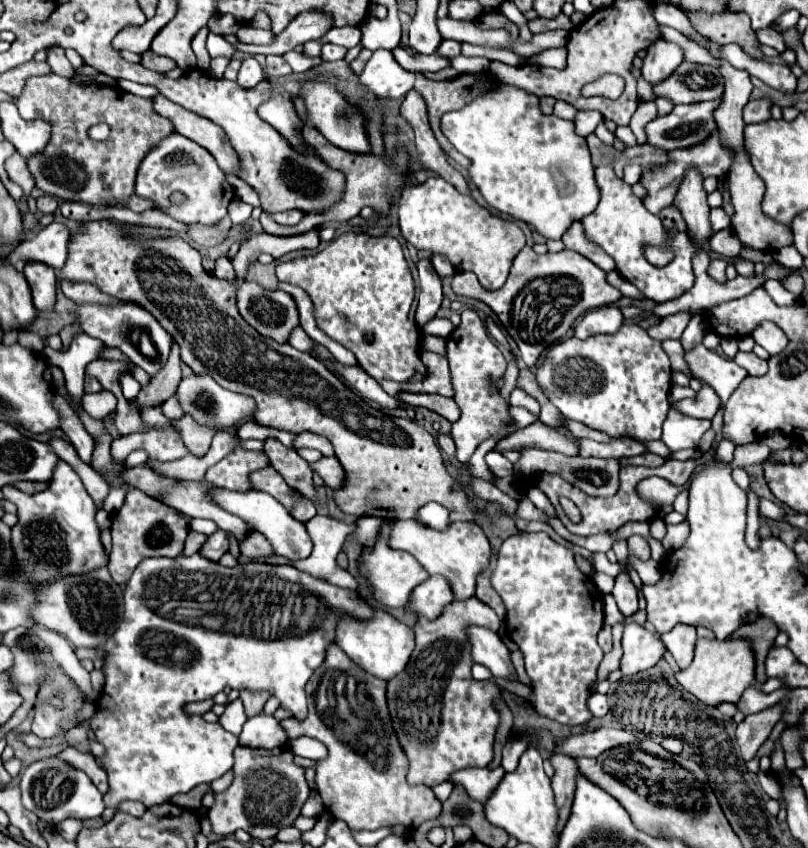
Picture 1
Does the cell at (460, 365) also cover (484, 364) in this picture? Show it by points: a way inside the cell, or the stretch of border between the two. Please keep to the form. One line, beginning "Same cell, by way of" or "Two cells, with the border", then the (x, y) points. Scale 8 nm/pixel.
Same cell, by way of (472, 373)

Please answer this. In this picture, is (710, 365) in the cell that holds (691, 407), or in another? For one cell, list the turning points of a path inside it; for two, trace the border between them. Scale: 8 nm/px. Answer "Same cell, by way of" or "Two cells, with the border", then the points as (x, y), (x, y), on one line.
Two cells, with the border (701, 382), (706, 382), (710, 387), (713, 387), (713, 390), (721, 399), (721, 407), (712, 420)

